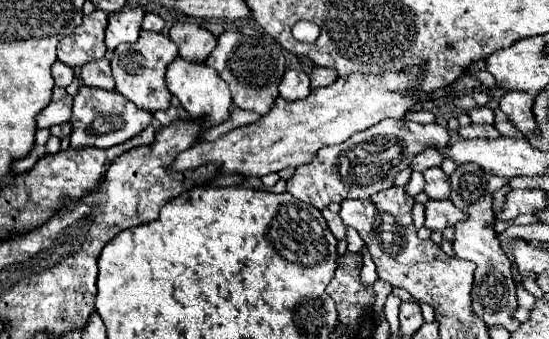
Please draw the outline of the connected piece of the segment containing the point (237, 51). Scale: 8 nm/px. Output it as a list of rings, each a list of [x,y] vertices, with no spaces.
[[[225,31],[219,35],[217,47],[209,53],[207,65],[217,69],[217,73],[227,81],[229,91],[233,95],[233,103],[241,109],[251,109],[265,115],[275,99],[279,97],[279,83],[285,73],[285,57],[281,45],[273,37],[247,37],[243,33]]]

